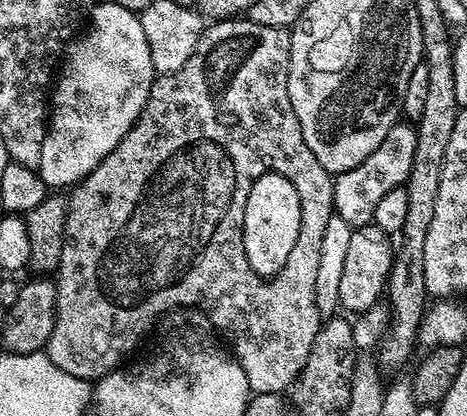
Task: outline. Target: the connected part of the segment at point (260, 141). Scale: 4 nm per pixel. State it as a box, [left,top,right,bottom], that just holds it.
[44,18,335,393]

